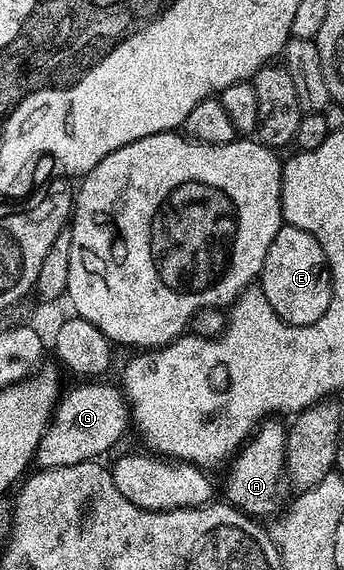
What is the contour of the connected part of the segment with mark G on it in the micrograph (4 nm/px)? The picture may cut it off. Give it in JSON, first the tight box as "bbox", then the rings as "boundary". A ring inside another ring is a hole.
{"bbox":[34,381,129,468],"boundary":[[[83,381],[80,387],[60,398],[50,423],[35,450],[34,462],[40,468],[81,465],[98,460],[129,427],[129,408],[118,386],[107,381]]]}

